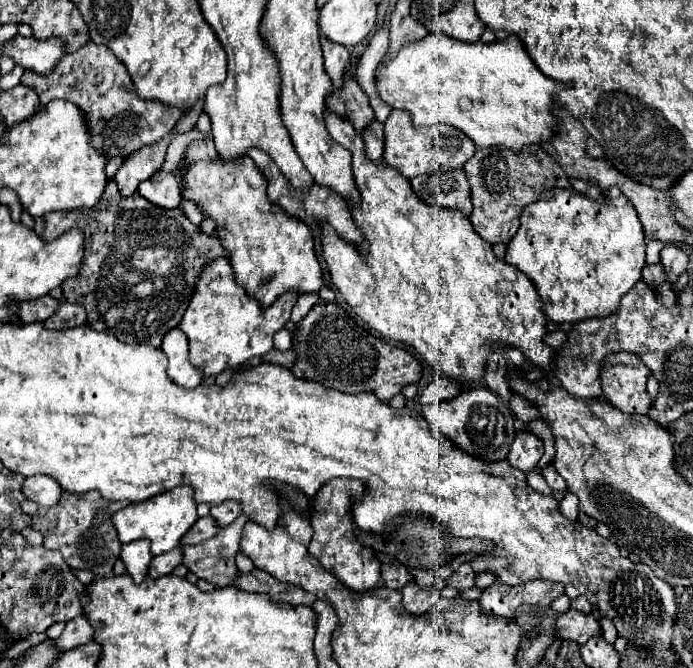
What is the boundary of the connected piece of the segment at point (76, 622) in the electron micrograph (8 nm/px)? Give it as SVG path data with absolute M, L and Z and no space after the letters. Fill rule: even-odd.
M79 615L65 625L65 631L57 639L53 639L53 645L59 651L69 651L69 649L75 649L89 641L93 641L93 627L89 625L89 621L85 617Z

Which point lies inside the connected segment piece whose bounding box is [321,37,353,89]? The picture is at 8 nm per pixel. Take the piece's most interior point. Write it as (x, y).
(337, 59)

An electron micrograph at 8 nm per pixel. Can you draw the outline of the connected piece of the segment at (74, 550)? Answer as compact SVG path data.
M87 491L81 495L63 493L59 503L45 509L39 507L35 515L31 515L31 527L43 535L43 547L55 549L63 555L63 559L75 569L87 569L97 577L109 577L113 573L113 565L121 553L121 541L113 527L111 517L115 511L129 503L117 501L111 503L101 497L97 491Z

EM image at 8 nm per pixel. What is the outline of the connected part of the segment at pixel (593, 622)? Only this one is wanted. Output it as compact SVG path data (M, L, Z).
M569 609L567 613L557 613L555 619L557 619L557 637L559 639L571 639L583 645L591 637L603 635L599 621L591 613Z

